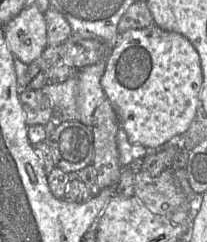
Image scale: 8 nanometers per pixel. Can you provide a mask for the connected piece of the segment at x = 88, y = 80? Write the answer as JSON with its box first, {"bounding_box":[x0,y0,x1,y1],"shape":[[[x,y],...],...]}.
{"bounding_box":[77,58,106,130],"shape":[[[103,58],[96,64],[86,66],[78,71],[77,108],[80,122],[92,130],[93,114],[106,95],[100,84],[106,60]]]}

